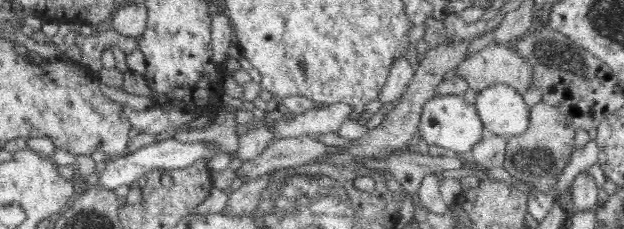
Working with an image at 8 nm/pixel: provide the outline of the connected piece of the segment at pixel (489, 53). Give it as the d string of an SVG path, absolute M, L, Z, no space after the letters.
M490 43L462 62L456 75L461 76L475 91L495 83L509 85L524 95L531 90L531 64L526 62L511 45Z

